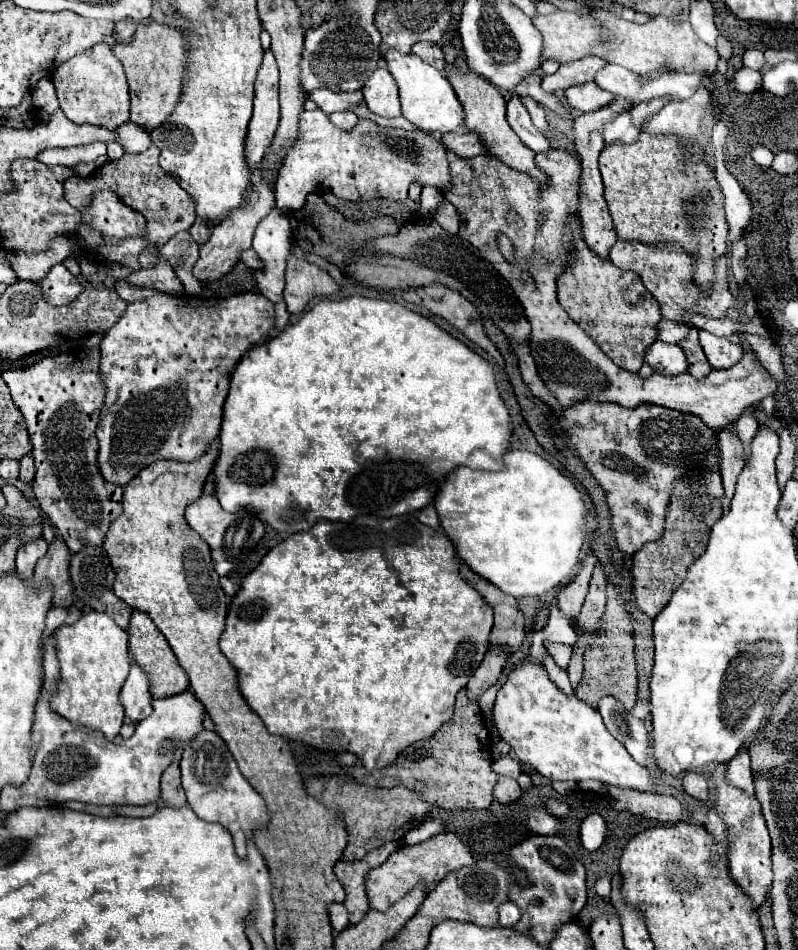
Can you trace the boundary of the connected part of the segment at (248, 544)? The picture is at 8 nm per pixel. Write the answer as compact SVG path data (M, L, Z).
M203 494L195 502L191 502L185 510L185 518L187 518L189 526L195 532L199 532L201 538L209 544L215 572L219 576L227 576L235 566L239 566L247 558L249 548L255 548L255 544L265 534L265 524L255 512L251 512L251 510L239 510L235 514L227 512L221 508L215 494Z

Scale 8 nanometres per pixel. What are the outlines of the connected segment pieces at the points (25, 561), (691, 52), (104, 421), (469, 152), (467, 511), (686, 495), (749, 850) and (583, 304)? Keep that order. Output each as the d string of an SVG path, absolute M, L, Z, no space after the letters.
M35 538L27 544L23 544L19 550L17 550L17 572L19 576L23 576L25 580L33 578L33 568L35 568L35 562L47 552L47 542L45 538Z
M591 10L587 14L555 12L549 16L537 14L533 24L543 34L543 60L555 58L557 62L569 62L583 56L599 56L609 64L625 66L637 74L649 72L685 72L685 74L713 74L717 70L719 54L707 46L691 28L689 20L669 20L655 16L647 24L623 20L611 10Z
M243 292L231 298L207 298L203 304L203 298L199 296L177 296L171 298L167 294L153 294L145 300L139 302L131 302L127 304L125 314L107 330L105 338L101 340L101 380L107 388L105 394L105 402L99 414L99 426L97 426L97 440L99 440L99 468L101 474L115 484L125 486L133 476L137 476L137 472L145 466L149 466L155 460L161 458L171 458L171 460L181 460L181 462L191 462L195 458L199 458L219 436L219 426L221 426L221 416L223 416L223 404L227 398L227 390L229 390L229 378L227 374L233 370L233 366L239 362L239 358L249 350L251 344L261 342L273 328L273 304L261 296L261 294L251 294L251 292Z
M459 130L459 132L449 132L449 134L443 134L441 136L445 148L461 158L473 158L473 156L479 156L485 152L485 146L481 144L479 136L471 134L471 132L465 132L465 130Z
M509 450L505 454L505 470L501 472L459 468L441 484L435 508L445 534L455 542L457 554L473 572L485 576L485 580L509 596L543 596L551 590L561 590L575 578L581 566L581 550L589 532L587 502L567 476L535 452Z
M703 470L697 476L687 476L683 480L677 480L671 494L665 534L655 542L647 542L643 548L639 548L633 554L633 564L631 564L633 592L637 598L637 606L649 618L655 618L667 606L673 590L685 580L689 566L701 556L701 552L705 552L709 532L713 524L721 518L721 496L723 496L721 476L715 472L711 474Z
M709 764L707 770L711 772L711 776L715 778L715 804L717 804L717 812L721 812L725 824L729 824L729 844L733 844L733 848L729 848L729 872L735 880L735 884L749 896L753 908L759 908L771 888L771 880L773 880L773 872L771 872L771 840L769 840L769 832L761 814L761 804L757 802L755 796L747 796L743 790L733 788L725 782L725 770L727 766L723 764Z
M571 216L563 228L563 242L569 248L571 260L563 274L557 278L557 298L565 312L597 340L601 350L623 370L639 372L645 352L657 340L657 324L661 308L647 292L635 272L621 270L607 258L597 256L581 234L581 224Z

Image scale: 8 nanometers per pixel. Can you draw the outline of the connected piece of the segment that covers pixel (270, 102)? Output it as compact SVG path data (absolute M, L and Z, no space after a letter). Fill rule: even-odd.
M264 52L263 64L259 68L257 80L255 80L255 102L253 102L253 118L249 124L249 132L247 132L247 148L245 154L249 156L249 166L257 166L261 162L261 156L265 154L265 148L269 148L269 144L273 142L273 136L277 132L277 124L280 120L280 104L277 100L279 96L279 72L277 72L277 64L275 56L272 52Z

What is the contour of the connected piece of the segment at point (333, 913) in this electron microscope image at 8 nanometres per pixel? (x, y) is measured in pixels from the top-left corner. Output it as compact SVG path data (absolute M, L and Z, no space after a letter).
M343 904L329 906L329 918L331 918L331 926L335 932L343 932L349 926L349 914Z

